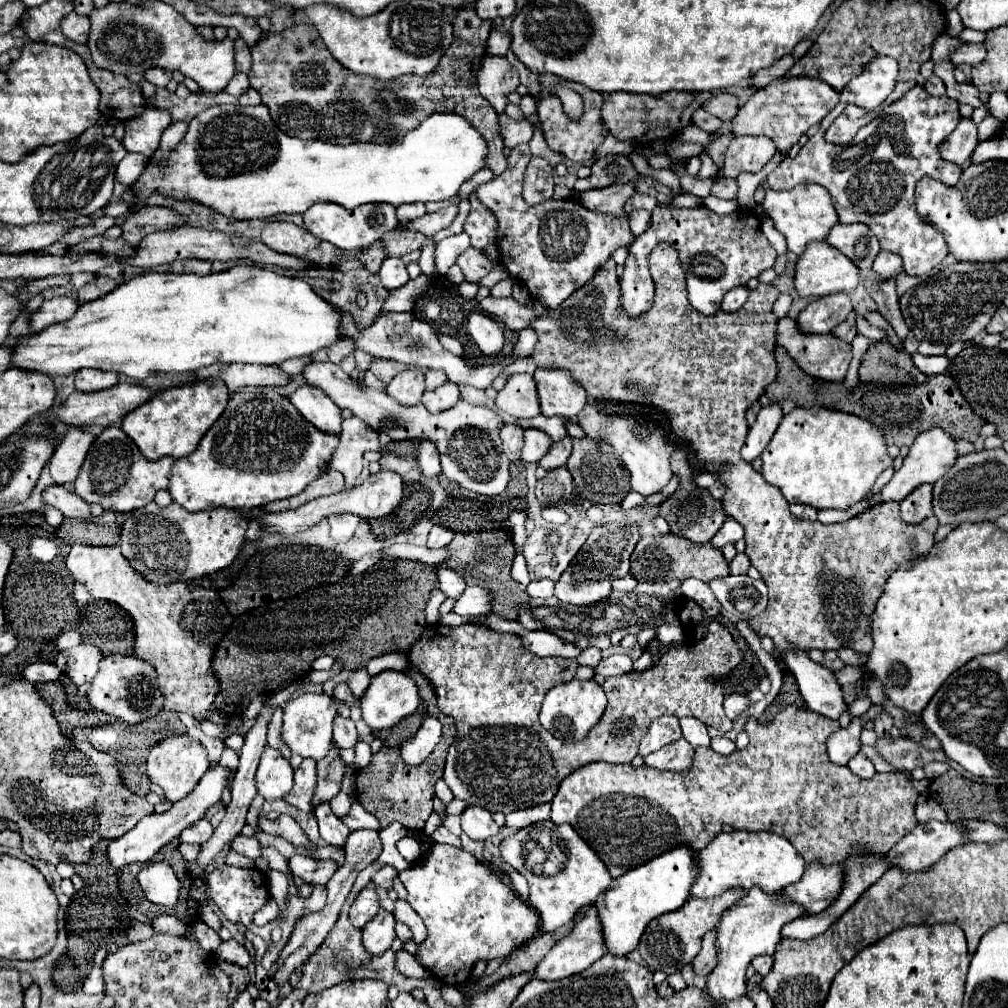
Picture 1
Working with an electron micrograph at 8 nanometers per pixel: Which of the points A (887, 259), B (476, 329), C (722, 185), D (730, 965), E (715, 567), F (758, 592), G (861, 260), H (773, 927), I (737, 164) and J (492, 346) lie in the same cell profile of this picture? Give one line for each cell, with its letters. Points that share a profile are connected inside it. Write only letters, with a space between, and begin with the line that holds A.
A
B J
C
D H
E
F
G
I

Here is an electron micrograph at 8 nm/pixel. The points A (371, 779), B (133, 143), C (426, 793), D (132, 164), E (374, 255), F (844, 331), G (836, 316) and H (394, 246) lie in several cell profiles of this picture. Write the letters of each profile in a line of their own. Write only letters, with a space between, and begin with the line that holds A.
A C
B
D
E
F
G
H

